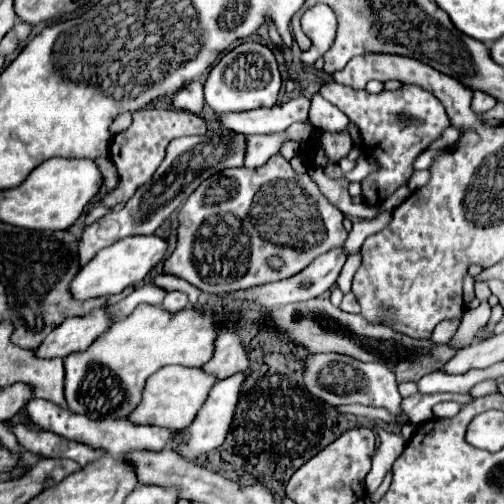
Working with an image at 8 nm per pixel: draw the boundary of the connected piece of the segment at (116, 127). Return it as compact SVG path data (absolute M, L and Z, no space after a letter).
M124 112L124 114L120 114L120 116L118 116L118 118L112 122L110 132L112 132L112 134L120 134L120 132L124 132L124 130L130 126L130 122L132 122L130 112Z

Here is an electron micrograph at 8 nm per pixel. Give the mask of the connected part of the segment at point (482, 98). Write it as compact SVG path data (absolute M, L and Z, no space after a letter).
M480 90L474 92L474 98L472 98L472 110L474 110L476 114L488 112L490 108L494 108L494 104L496 104L496 100L494 100L492 96L488 96L488 94L480 92Z

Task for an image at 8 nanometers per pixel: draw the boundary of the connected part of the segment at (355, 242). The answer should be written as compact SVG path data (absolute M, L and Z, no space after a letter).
M384 212L384 214L378 216L378 220L358 220L358 222L354 222L352 230L348 234L348 240L344 242L346 252L354 254L356 250L360 250L360 246L364 244L364 240L370 234L376 234L376 232L380 232L382 228L386 228L390 224L390 218L392 218L392 214Z

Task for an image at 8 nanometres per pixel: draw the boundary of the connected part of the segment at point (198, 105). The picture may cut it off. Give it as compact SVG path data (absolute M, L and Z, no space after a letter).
M190 82L180 92L176 92L174 98L172 98L172 108L176 108L176 110L188 110L188 112L198 114L204 108L202 84L200 82Z

